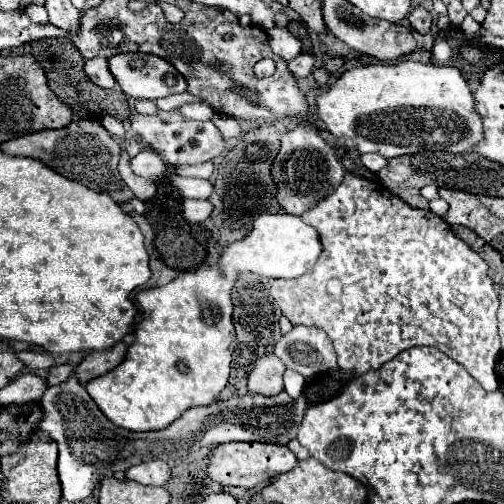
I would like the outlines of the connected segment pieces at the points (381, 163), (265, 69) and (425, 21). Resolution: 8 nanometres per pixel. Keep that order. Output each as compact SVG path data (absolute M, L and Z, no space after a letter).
M367 153L367 155L361 155L361 163L363 163L363 167L367 167L369 171L377 173L377 171L381 171L389 161L387 161L385 157L381 157L379 153Z
M264 58L255 64L254 72L259 78L269 77L275 72L275 63L269 58Z
M415 7L415 9L409 13L407 19L409 19L411 27L413 27L417 33L421 33L421 35L425 35L425 33L431 31L431 23L433 23L433 19L431 19L431 13L429 13L427 9L423 9L423 7Z

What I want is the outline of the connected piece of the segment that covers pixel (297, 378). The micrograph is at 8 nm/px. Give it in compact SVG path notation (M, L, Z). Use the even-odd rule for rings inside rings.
M285 371L285 391L289 393L289 397L293 397L293 401L297 401L299 399L299 395L301 395L301 391L303 391L303 383L305 383L305 379L299 375L299 373L293 373L293 371Z

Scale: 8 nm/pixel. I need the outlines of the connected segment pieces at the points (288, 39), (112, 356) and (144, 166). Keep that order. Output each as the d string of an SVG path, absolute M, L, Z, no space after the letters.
M273 27L269 31L269 45L271 45L273 53L279 55L279 57L283 57L285 61L291 61L293 57L297 57L301 53L301 41L289 29Z
M123 341L117 343L115 347L107 349L107 351L91 351L91 353L79 363L79 367L75 369L75 375L77 375L77 379L85 385L87 381L91 381L91 379L95 379L95 377L101 377L101 375L105 375L107 371L111 371L113 367L117 367L117 365L123 361L125 353L127 353L127 345L125 345Z
M143 149L137 157L131 159L131 169L133 173L145 177L145 179L159 179L165 173L165 165L161 163L161 159L153 153L153 149Z

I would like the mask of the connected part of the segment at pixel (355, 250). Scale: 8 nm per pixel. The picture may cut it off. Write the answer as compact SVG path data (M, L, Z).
M345 173L343 183L331 193L327 195L319 205L315 205L311 211L307 211L301 217L305 223L313 225L319 233L321 233L321 241L323 241L323 253L317 259L315 267L307 273L303 273L297 279L275 279L269 287L269 293L273 295L275 303L281 307L283 315L291 321L291 325L305 325L305 327L317 327L323 329L337 351L337 359L339 359L339 367L343 371L355 371L357 375L363 375L367 371L379 369L383 363L387 363L389 359L393 359L395 355L399 355L405 349L417 347L417 345L431 345L437 347L439 351L447 353L453 361L457 361L459 365L463 365L479 383L485 391L497 391L499 383L497 383L497 375L495 375L495 361L497 355L501 351L499 345L499 335L497 335L497 309L499 309L499 297L497 291L493 287L493 281L487 273L487 263L459 237L455 237L449 229L449 225L445 223L443 217L433 215L429 209L413 209L409 207L405 201L401 201L397 195L389 193L387 189L383 189L381 183L373 181L373 179L365 179L353 173Z

